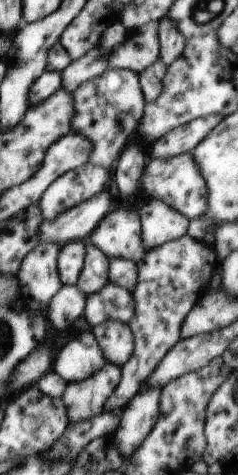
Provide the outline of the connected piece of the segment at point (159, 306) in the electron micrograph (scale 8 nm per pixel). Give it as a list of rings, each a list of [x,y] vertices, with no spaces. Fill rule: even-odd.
[[[188,234],[148,250],[136,263],[138,281],[130,292],[135,299],[135,310],[133,319],[128,323],[135,339],[134,353],[121,367],[119,384],[106,400],[106,412],[125,407],[139,392],[151,371],[156,369],[164,354],[180,341],[182,321],[206,294],[220,263],[214,244],[194,239]]]

